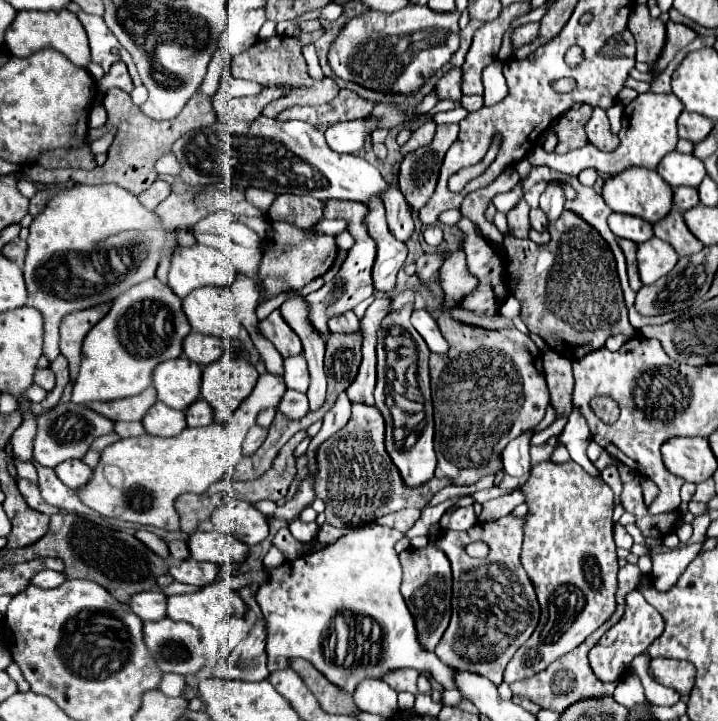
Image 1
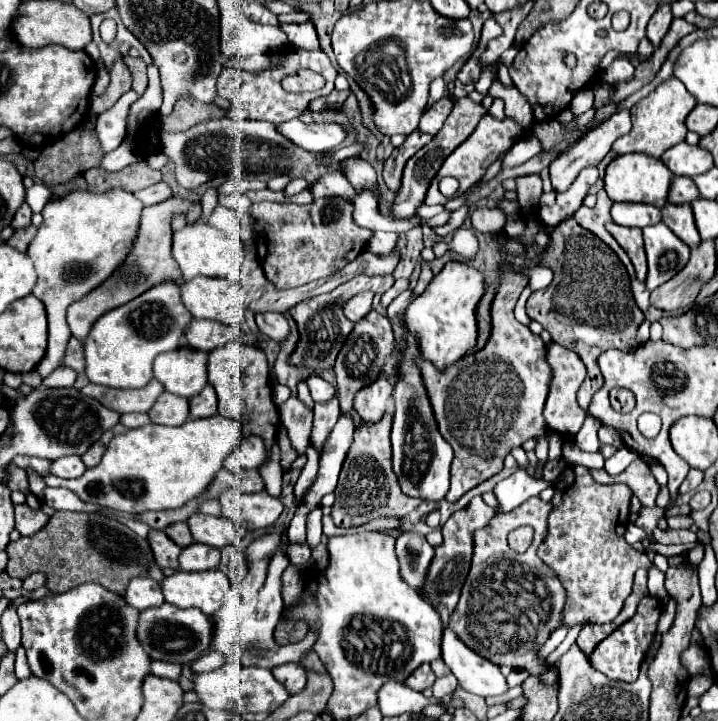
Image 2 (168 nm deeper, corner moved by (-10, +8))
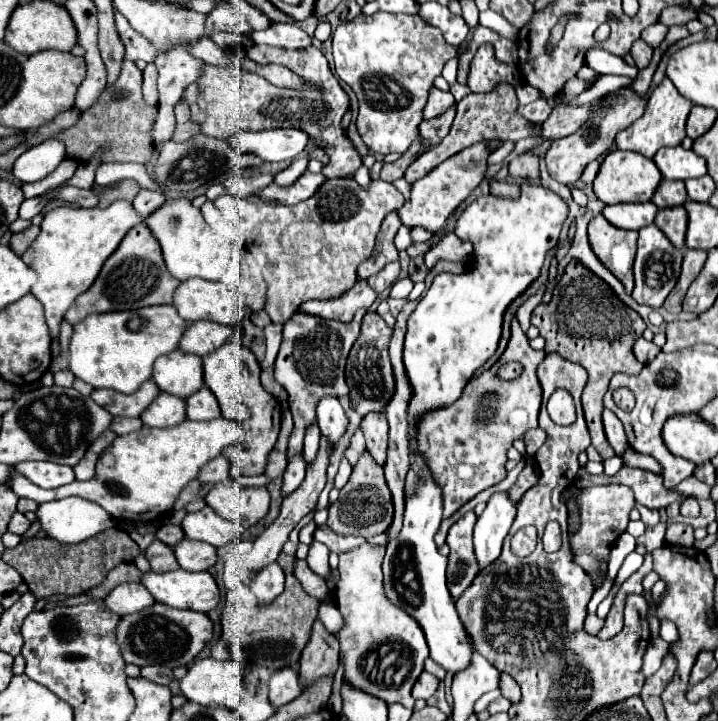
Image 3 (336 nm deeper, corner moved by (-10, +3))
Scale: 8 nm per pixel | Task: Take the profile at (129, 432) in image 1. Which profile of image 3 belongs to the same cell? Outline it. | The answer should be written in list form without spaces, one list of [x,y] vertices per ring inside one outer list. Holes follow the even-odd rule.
[[[113,418],[111,422],[111,430],[115,434],[129,434],[129,432],[135,432],[143,426],[143,422],[139,418]]]

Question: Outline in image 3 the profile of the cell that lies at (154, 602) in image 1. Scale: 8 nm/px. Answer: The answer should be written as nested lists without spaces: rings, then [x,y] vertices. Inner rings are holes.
[[[141,582],[119,584],[105,598],[105,606],[111,612],[119,614],[119,616],[127,616],[127,614],[141,612],[143,608],[147,608],[151,604],[155,604],[155,600],[153,600],[151,592]]]

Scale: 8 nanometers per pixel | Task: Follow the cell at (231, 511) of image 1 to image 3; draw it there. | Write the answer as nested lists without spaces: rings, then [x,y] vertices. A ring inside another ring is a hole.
[[[227,480],[209,492],[205,502],[223,518],[253,526],[269,514],[271,496],[267,488],[243,488],[235,480]]]

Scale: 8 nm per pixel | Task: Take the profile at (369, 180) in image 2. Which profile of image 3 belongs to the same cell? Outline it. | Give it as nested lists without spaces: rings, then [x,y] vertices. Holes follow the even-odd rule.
[[[259,44],[259,46],[243,52],[241,56],[247,56],[247,58],[261,62],[261,64],[269,64],[269,62],[283,64],[283,66],[295,70],[297,74],[301,74],[305,80],[321,84],[325,88],[325,94],[277,88],[271,82],[267,82],[263,76],[247,74],[237,64],[227,66],[227,68],[217,68],[217,66],[207,64],[203,76],[197,80],[200,91],[197,103],[201,110],[207,112],[207,120],[203,122],[201,132],[227,140],[227,136],[235,136],[239,132],[261,132],[269,130],[269,128],[291,128],[291,126],[301,128],[313,140],[317,140],[321,146],[325,146],[325,150],[331,158],[331,164],[327,164],[323,168],[323,174],[327,178],[329,176],[331,178],[353,178],[357,168],[363,162],[361,162],[361,156],[357,154],[357,150],[353,148],[353,144],[343,136],[343,130],[339,126],[341,118],[343,118],[343,114],[349,106],[349,96],[341,88],[339,80],[333,76],[329,62],[323,56],[323,52],[317,50],[315,46],[305,48],[305,50],[287,50],[287,48],[275,48],[275,46]],[[203,88],[215,90],[217,104],[213,108],[207,102],[203,102],[203,98],[201,98]]]

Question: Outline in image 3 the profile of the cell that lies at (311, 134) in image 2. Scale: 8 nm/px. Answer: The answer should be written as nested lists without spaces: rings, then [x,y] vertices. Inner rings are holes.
[[[275,128],[263,132],[241,132],[229,138],[229,142],[239,154],[251,152],[261,156],[265,162],[279,162],[299,156],[311,138],[299,128]]]

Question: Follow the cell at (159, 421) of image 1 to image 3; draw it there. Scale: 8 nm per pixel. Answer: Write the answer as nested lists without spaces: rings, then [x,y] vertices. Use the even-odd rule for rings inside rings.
[[[161,392],[151,406],[141,414],[141,420],[145,426],[151,428],[171,428],[171,426],[179,426],[181,422],[187,420],[185,416],[185,400]]]

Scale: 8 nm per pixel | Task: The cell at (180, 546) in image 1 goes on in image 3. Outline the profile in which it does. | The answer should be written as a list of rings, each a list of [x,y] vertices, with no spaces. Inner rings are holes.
[[[165,524],[165,526],[161,526],[161,528],[157,530],[157,538],[159,538],[161,542],[165,542],[167,546],[175,546],[175,544],[179,544],[179,542],[185,538],[185,534],[183,534],[181,526]]]

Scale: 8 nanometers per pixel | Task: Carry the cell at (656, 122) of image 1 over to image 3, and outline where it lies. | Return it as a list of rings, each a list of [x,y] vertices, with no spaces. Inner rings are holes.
[[[665,78],[649,96],[643,116],[639,120],[635,120],[627,130],[617,134],[617,138],[615,138],[617,148],[619,150],[633,150],[633,152],[639,152],[647,158],[653,158],[659,148],[679,146],[681,140],[685,138],[685,122],[687,122],[691,108],[693,108],[691,100],[681,96],[679,90],[675,88],[675,84],[669,78]]]

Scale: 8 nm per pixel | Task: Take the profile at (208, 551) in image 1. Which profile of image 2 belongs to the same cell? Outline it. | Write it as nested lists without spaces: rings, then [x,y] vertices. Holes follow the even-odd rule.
[[[193,513],[187,519],[189,531],[195,541],[211,545],[211,547],[225,547],[233,545],[237,539],[237,527],[225,517],[213,517],[213,515],[203,515],[203,513]]]

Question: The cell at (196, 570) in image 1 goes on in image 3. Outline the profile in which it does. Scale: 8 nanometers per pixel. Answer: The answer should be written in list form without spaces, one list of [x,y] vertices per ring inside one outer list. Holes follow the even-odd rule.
[[[183,540],[181,544],[177,544],[173,548],[175,556],[177,556],[177,562],[183,570],[193,570],[193,572],[201,572],[201,570],[209,570],[215,560],[217,560],[217,554],[215,554],[215,548],[211,544],[205,544],[205,542],[191,542],[191,540]]]

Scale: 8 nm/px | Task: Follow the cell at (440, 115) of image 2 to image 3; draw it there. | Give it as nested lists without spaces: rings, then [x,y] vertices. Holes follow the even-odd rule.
[[[431,88],[429,92],[429,100],[427,100],[427,106],[423,110],[423,118],[431,120],[431,118],[437,118],[441,116],[447,108],[451,108],[455,104],[455,98],[451,92],[441,92],[437,88]]]

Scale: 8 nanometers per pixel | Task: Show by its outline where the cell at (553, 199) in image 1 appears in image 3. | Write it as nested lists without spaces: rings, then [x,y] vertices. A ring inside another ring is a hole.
[[[623,90],[619,92],[619,96],[611,102],[611,108],[603,114],[595,114],[591,122],[583,124],[577,132],[565,136],[565,138],[559,138],[553,142],[551,150],[547,152],[545,156],[545,162],[547,162],[547,170],[549,170],[549,176],[555,178],[557,182],[561,184],[573,184],[579,180],[579,176],[583,174],[585,166],[593,160],[599,160],[603,154],[609,152],[609,148],[615,144],[615,136],[625,130],[631,122],[635,122],[645,110],[645,100],[639,98],[635,92],[631,90]]]

